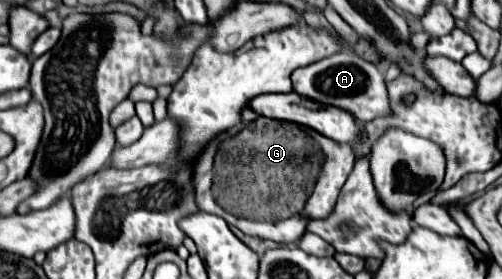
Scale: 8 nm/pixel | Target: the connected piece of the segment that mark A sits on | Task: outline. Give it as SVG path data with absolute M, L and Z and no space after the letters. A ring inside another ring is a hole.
M337 52L319 62L303 66L291 74L291 80L293 80L293 90L297 94L303 94L317 102L325 102L329 106L351 110L363 124L373 118L393 114L387 88L385 88L385 80L383 80L383 72L379 70L377 64L353 52Z

